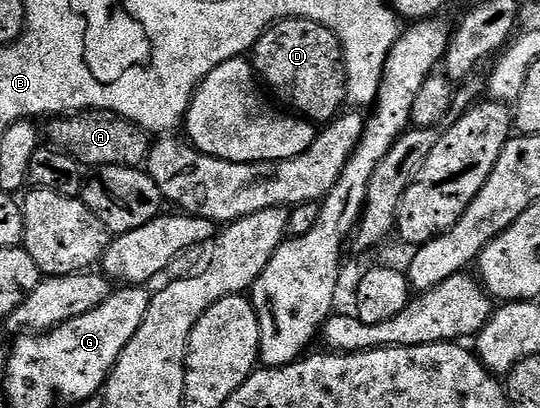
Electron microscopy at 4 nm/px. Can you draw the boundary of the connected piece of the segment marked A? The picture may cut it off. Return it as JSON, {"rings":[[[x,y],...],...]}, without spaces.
{"rings":[[[75,112],[68,116],[55,116],[44,128],[51,145],[59,152],[66,153],[83,166],[91,169],[104,166],[124,166],[125,168],[137,168],[145,165],[150,157],[152,147],[151,133],[131,120],[118,116],[115,112]]]}

